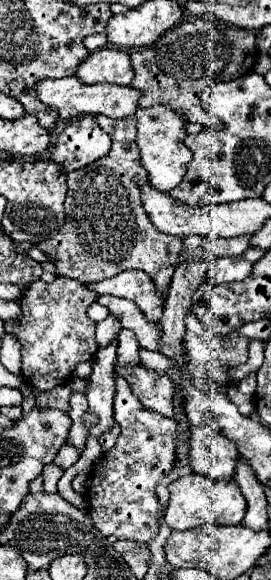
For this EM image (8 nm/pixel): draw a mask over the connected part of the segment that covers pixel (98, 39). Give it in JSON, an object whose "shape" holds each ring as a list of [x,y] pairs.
{"shape":[[[102,32],[102,34],[92,34],[92,36],[88,36],[88,38],[84,40],[84,46],[86,46],[90,52],[94,52],[94,50],[106,46],[106,44],[108,44],[108,40],[106,40],[106,34],[104,34],[104,32]]]}

